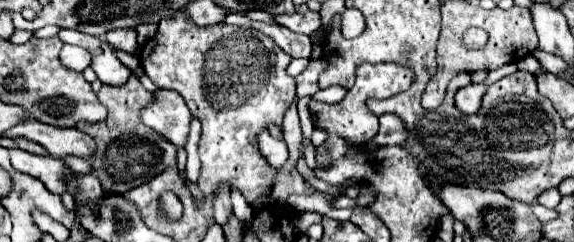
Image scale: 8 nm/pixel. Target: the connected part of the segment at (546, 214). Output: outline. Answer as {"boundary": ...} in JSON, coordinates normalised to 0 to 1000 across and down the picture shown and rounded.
{"boundary":[[[929,835],[929,843],[925,843],[925,868],[929,868],[929,884],[932,884],[943,917],[955,917],[972,893],[965,864],[949,860],[949,851],[936,843],[936,835]]]}

